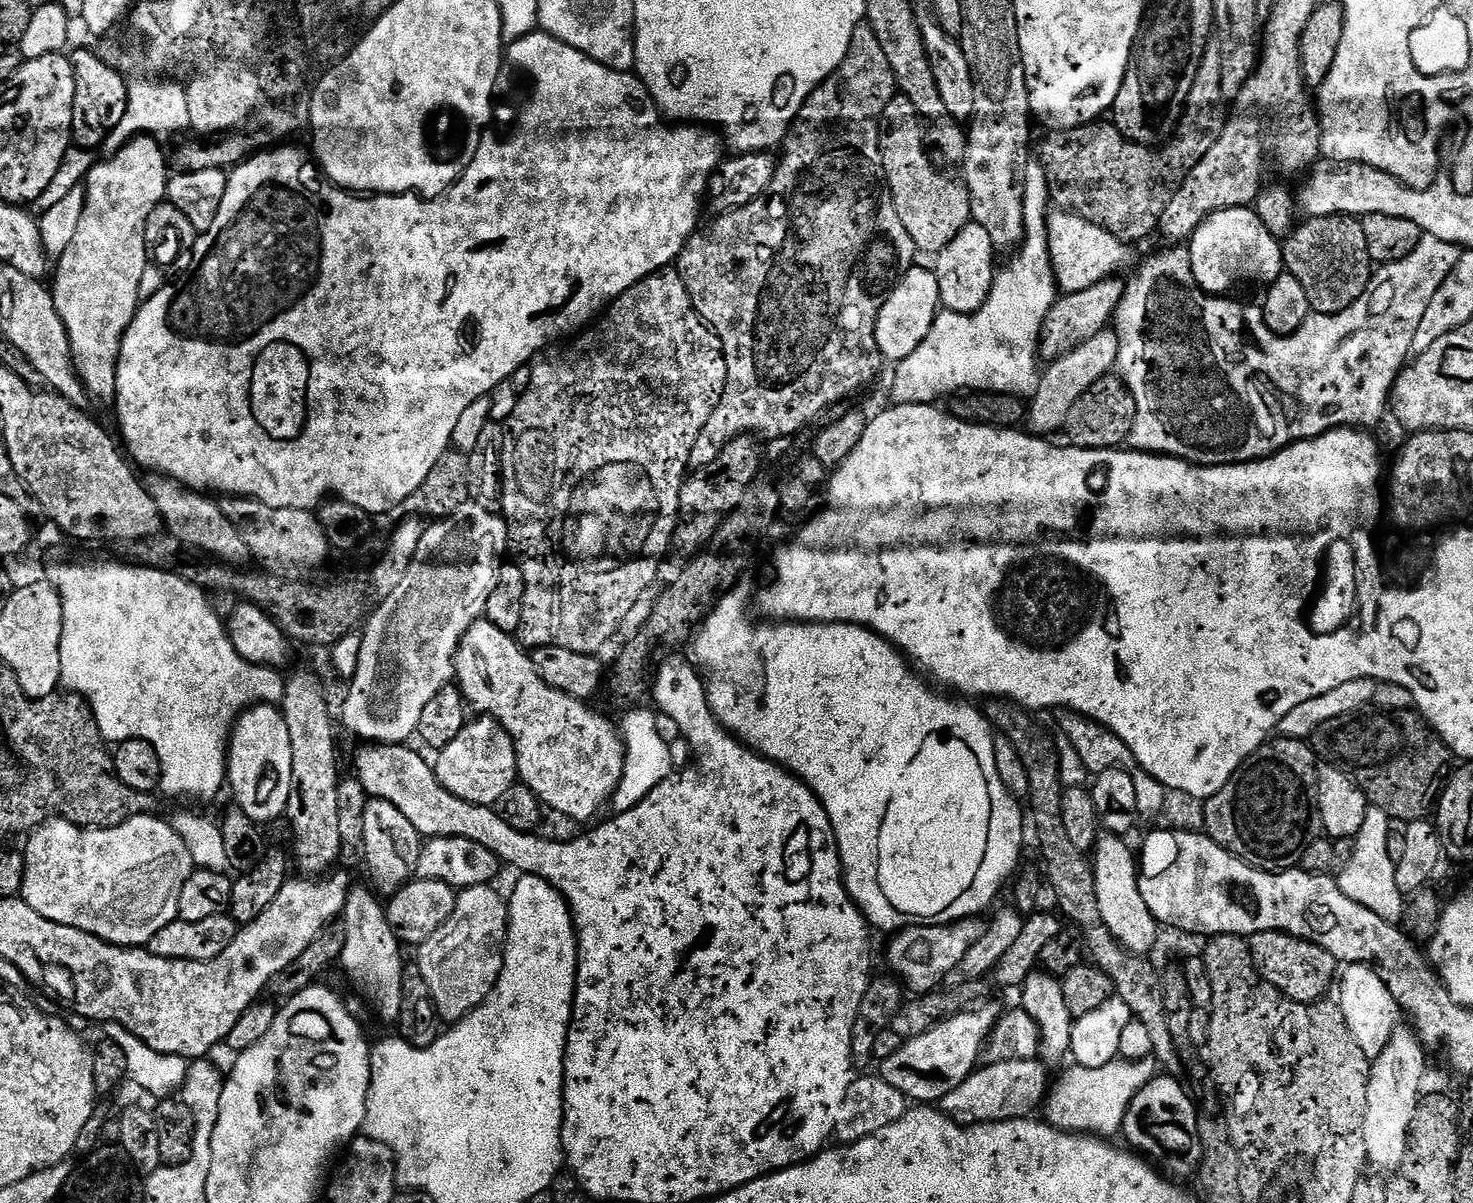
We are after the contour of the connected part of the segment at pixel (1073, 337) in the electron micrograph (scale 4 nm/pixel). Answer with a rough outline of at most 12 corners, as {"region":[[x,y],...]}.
{"region":[[1125,285],[1057,295],[1040,331],[1051,362],[1113,323]]}

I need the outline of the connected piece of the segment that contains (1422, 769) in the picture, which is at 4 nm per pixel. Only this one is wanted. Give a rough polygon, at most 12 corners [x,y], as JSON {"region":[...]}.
{"region":[[1375,706],[1310,738],[1392,822],[1425,819],[1454,771],[1416,710]]}

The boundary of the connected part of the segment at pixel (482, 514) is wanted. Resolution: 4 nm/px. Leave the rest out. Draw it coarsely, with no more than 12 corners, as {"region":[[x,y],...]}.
{"region":[[429,523],[367,617],[344,728],[417,735],[494,590],[508,523]]}

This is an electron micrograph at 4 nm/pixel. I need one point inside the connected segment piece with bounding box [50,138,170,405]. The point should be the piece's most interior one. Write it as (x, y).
(96, 293)

